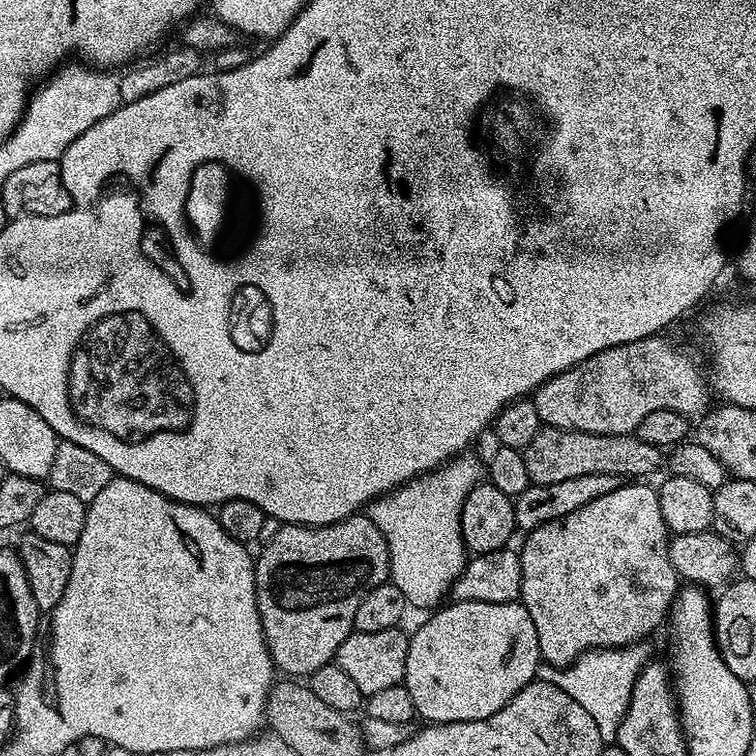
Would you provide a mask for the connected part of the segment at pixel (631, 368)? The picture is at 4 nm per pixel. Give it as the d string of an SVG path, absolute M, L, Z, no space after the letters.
M657 334L642 338L638 342L610 346L570 370L547 380L530 396L538 410L541 425L586 434L631 436L642 422L642 418L646 418L646 414L654 414L654 410L674 410L689 418L703 417L710 408L710 384L706 379L705 369L703 372L696 365L696 360L690 353L683 352L678 345L671 344L670 341L663 340L664 338L663 335Z

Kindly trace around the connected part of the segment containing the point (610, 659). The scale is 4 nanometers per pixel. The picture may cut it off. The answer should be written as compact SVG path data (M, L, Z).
M643 643L628 644L625 648L592 648L569 664L567 668L554 668L551 664L541 663L539 679L558 686L558 690L566 690L590 718L598 726L598 734L602 734L605 742L615 741L618 726L630 706L630 694L634 690L634 682L650 656Z

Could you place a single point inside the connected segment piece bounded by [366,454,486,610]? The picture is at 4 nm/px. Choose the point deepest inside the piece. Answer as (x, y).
(422, 521)

